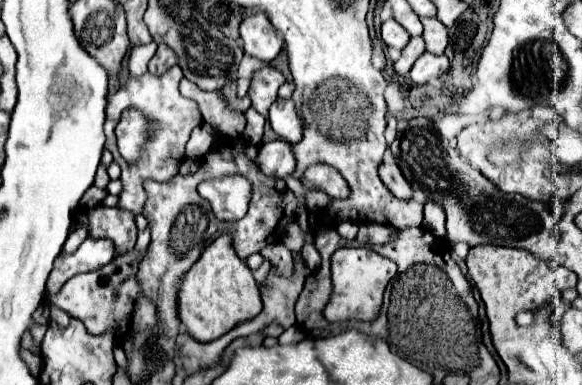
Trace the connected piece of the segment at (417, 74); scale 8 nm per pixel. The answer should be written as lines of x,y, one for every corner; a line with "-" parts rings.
423,52
423,56
419,56
409,72
409,78
415,84
427,84
431,78
441,76
443,72
447,72
449,68
449,58
443,56
435,56
431,52

